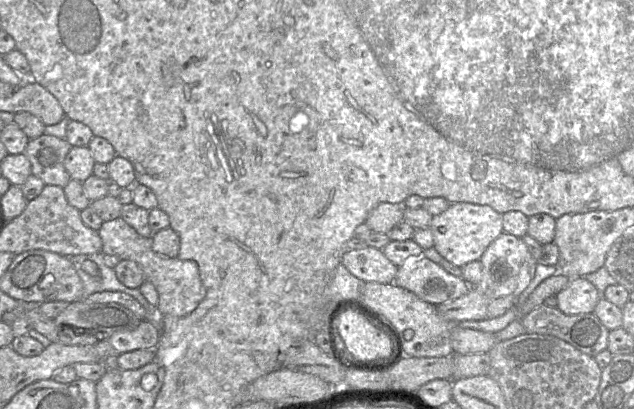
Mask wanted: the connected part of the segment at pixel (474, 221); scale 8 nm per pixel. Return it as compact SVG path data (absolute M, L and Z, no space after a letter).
M467 202L451 203L446 211L434 215L430 229L434 248L443 258L460 268L471 261L480 260L488 246L504 232L502 214L488 205Z

